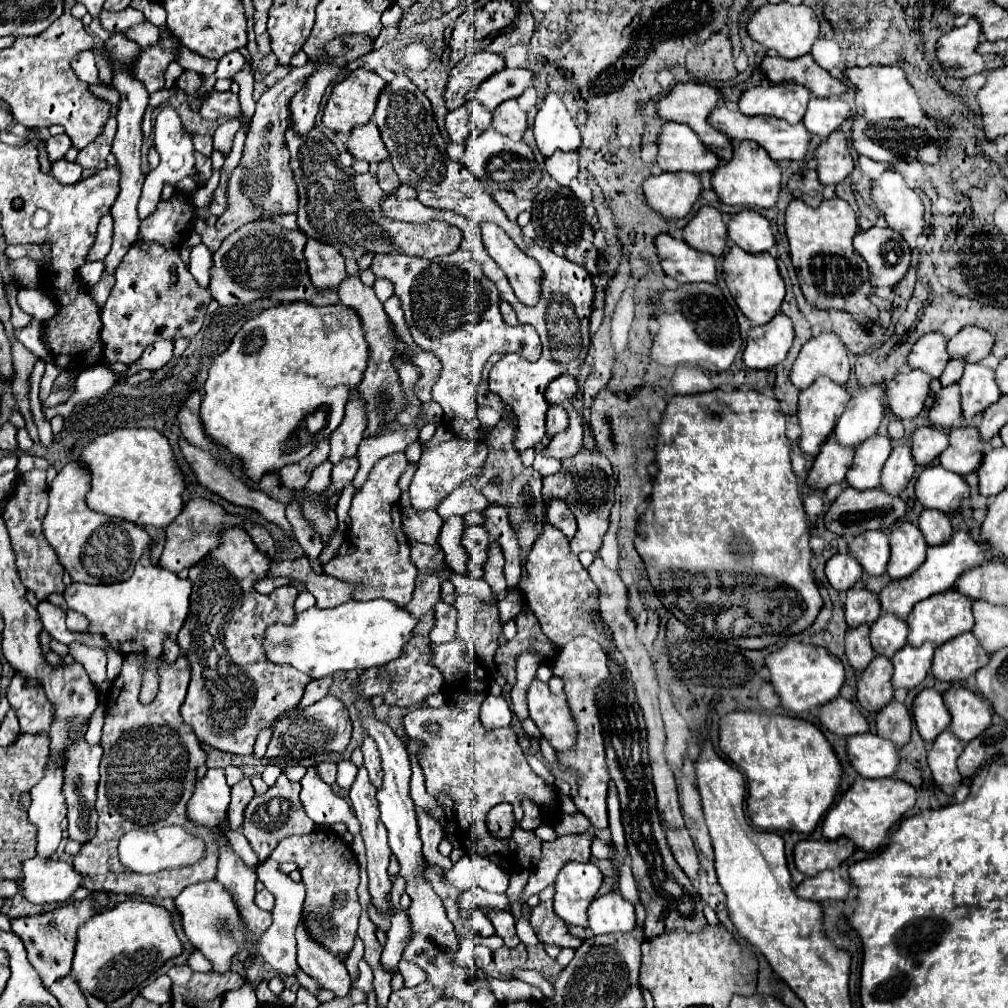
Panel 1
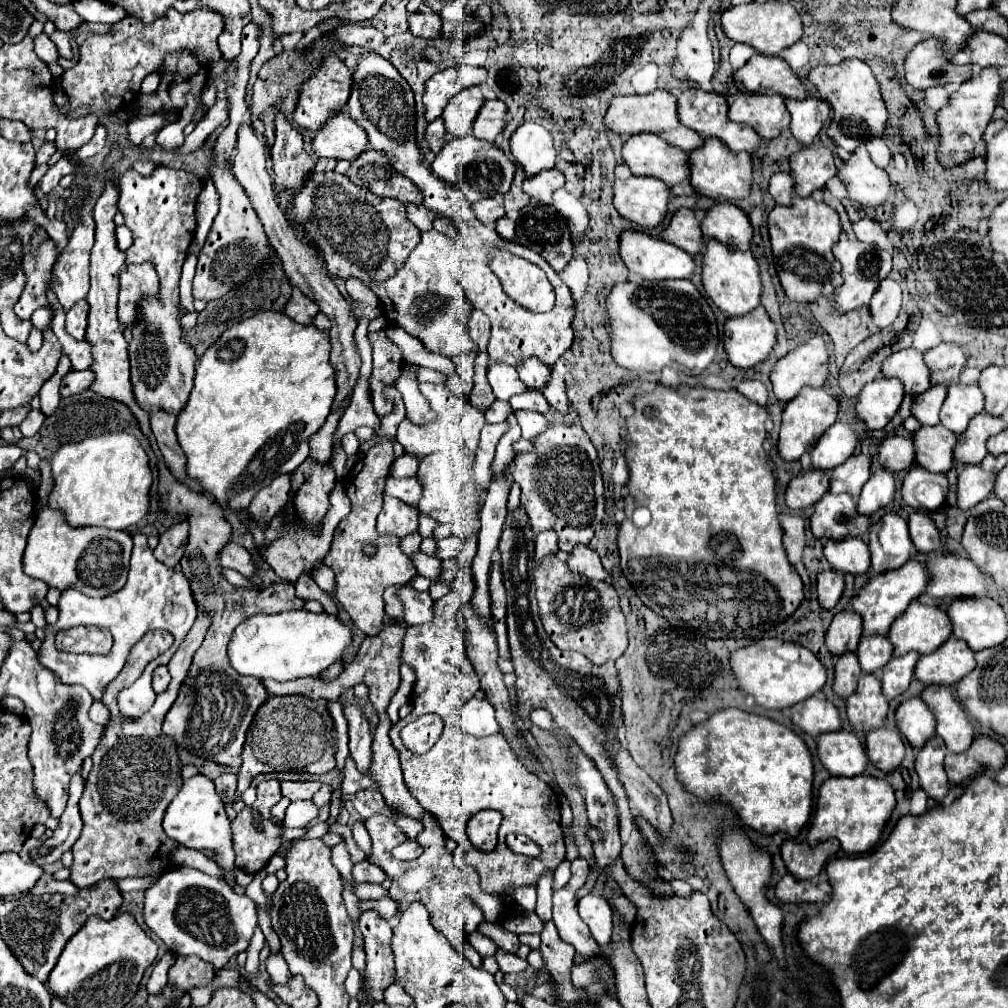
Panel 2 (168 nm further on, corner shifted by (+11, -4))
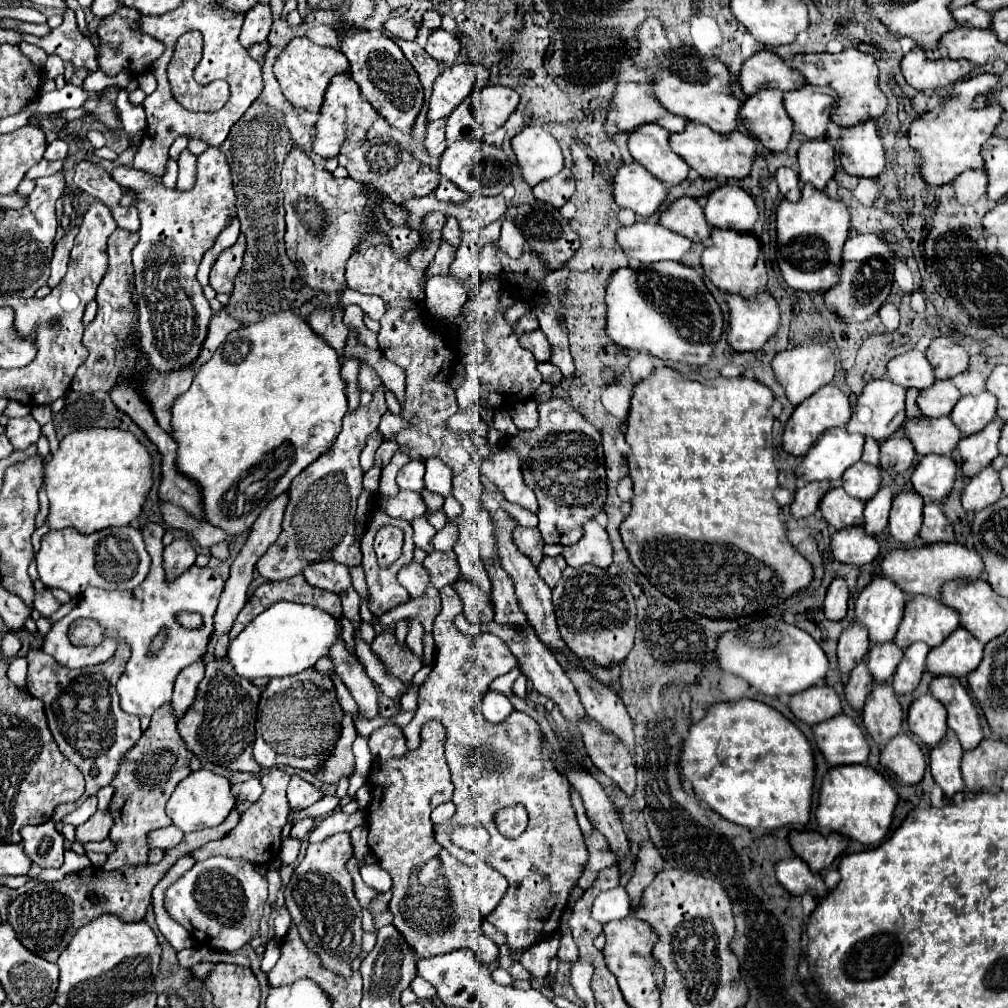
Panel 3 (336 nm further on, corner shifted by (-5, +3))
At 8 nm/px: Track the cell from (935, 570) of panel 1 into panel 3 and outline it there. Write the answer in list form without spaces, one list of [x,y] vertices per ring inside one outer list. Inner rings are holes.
[[[874,578],[858,596],[854,604],[854,616],[870,632],[870,640],[890,642],[894,640],[904,616],[908,594],[898,588],[890,578]]]

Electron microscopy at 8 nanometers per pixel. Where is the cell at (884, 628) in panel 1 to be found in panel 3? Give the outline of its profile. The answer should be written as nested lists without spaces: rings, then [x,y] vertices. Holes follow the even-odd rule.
[[[894,642],[872,644],[868,652],[868,668],[872,668],[872,676],[876,676],[876,682],[890,680],[902,656],[904,656],[904,650]]]

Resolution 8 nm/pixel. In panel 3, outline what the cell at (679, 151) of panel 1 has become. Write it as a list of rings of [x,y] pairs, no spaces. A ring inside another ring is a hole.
[[[644,124],[628,138],[630,154],[656,178],[676,186],[688,178],[688,164],[670,148],[670,132],[658,124]]]

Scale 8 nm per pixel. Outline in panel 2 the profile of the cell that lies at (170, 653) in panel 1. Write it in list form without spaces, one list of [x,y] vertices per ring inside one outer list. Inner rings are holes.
[[[158,667],[158,669],[154,671],[154,681],[152,681],[154,691],[156,691],[156,693],[166,691],[166,689],[168,689],[168,683],[170,683],[170,673],[168,673],[168,669],[166,669],[166,667]]]

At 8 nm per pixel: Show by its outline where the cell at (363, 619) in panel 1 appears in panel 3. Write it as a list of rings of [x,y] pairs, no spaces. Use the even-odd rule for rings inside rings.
[[[276,602],[258,614],[228,646],[234,670],[246,678],[292,676],[312,668],[320,658],[330,656],[330,648],[340,638],[338,618],[296,602]]]

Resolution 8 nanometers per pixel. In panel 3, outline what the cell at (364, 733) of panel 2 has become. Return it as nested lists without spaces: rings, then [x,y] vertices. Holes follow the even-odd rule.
[[[342,638],[336,642],[336,648],[332,648],[330,660],[336,666],[336,674],[346,684],[346,688],[352,694],[352,698],[356,700],[362,716],[368,718],[368,720],[376,718],[380,714],[380,706],[378,706],[378,698],[376,698],[376,688],[374,688],[372,680],[368,678],[364,666],[358,664],[358,660],[348,654]]]

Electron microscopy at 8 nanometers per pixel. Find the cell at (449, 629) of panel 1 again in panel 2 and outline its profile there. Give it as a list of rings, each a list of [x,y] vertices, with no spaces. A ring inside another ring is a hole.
[[[404,585],[398,589],[398,599],[404,605],[404,621],[408,625],[432,621],[432,603],[434,601],[430,599],[428,593],[422,593],[410,585]]]

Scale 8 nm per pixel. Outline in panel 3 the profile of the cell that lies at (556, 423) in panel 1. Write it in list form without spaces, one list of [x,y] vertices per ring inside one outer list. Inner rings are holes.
[[[548,362],[546,364],[538,364],[538,370],[540,370],[544,382],[550,382],[552,386],[558,386],[562,382],[562,374],[558,372],[558,368],[554,364],[548,364]]]

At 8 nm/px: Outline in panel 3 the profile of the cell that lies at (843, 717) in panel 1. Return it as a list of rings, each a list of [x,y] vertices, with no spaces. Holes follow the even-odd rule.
[[[828,686],[808,688],[808,692],[800,692],[800,696],[792,696],[788,706],[798,720],[810,726],[842,714],[842,702],[838,694]]]

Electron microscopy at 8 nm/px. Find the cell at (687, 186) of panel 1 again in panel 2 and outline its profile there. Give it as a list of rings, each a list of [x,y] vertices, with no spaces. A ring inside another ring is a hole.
[[[628,177],[626,181],[616,179],[614,181],[614,207],[616,211],[632,221],[634,225],[642,227],[642,229],[654,229],[658,225],[662,225],[664,217],[666,217],[666,205],[670,199],[670,191],[666,187],[666,183],[662,183],[660,179],[654,177]]]

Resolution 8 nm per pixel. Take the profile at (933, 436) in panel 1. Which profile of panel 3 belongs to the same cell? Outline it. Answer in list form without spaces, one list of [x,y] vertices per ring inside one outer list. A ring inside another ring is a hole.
[[[890,436],[880,446],[880,468],[886,472],[894,470],[898,474],[906,472],[916,458],[916,450],[906,436]]]

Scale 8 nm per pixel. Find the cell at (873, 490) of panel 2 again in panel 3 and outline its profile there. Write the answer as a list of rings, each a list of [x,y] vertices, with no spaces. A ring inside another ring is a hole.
[[[882,486],[878,490],[878,494],[866,502],[866,510],[864,510],[866,524],[864,524],[864,530],[868,534],[876,536],[888,526],[888,512],[890,512],[890,504],[892,504],[894,494],[896,492],[892,490],[892,486]]]

